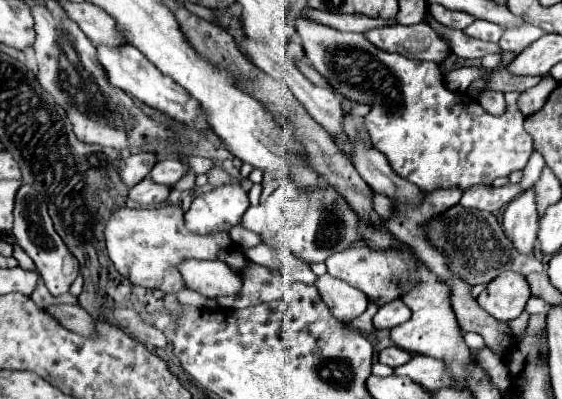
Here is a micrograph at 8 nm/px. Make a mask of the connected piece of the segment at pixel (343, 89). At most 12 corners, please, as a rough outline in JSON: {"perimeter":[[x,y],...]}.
{"perimeter":[[302,17],[310,65],[422,191],[488,185],[534,153],[520,91],[490,115],[436,63]]}

